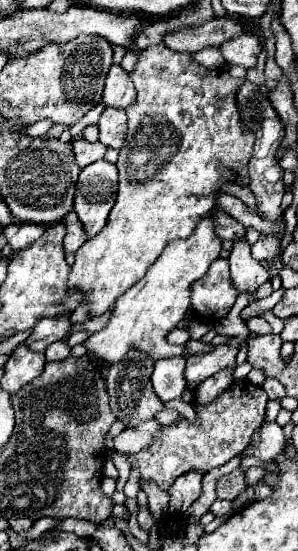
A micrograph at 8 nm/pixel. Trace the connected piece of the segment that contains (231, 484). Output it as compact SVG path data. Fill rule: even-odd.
M234 469L232 473L220 477L216 491L220 499L234 499L238 493L242 493L246 489L246 481L244 481L244 471L242 469Z

